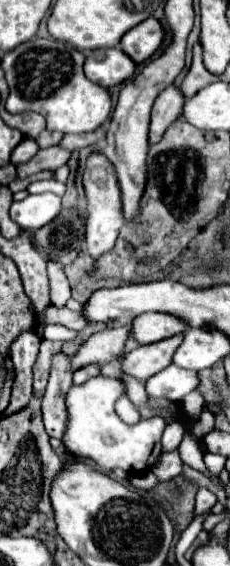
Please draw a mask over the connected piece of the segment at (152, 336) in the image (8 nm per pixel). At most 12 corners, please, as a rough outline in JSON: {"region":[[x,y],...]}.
{"region":[[136,316],[132,336],[152,344],[184,332],[176,316]]}

